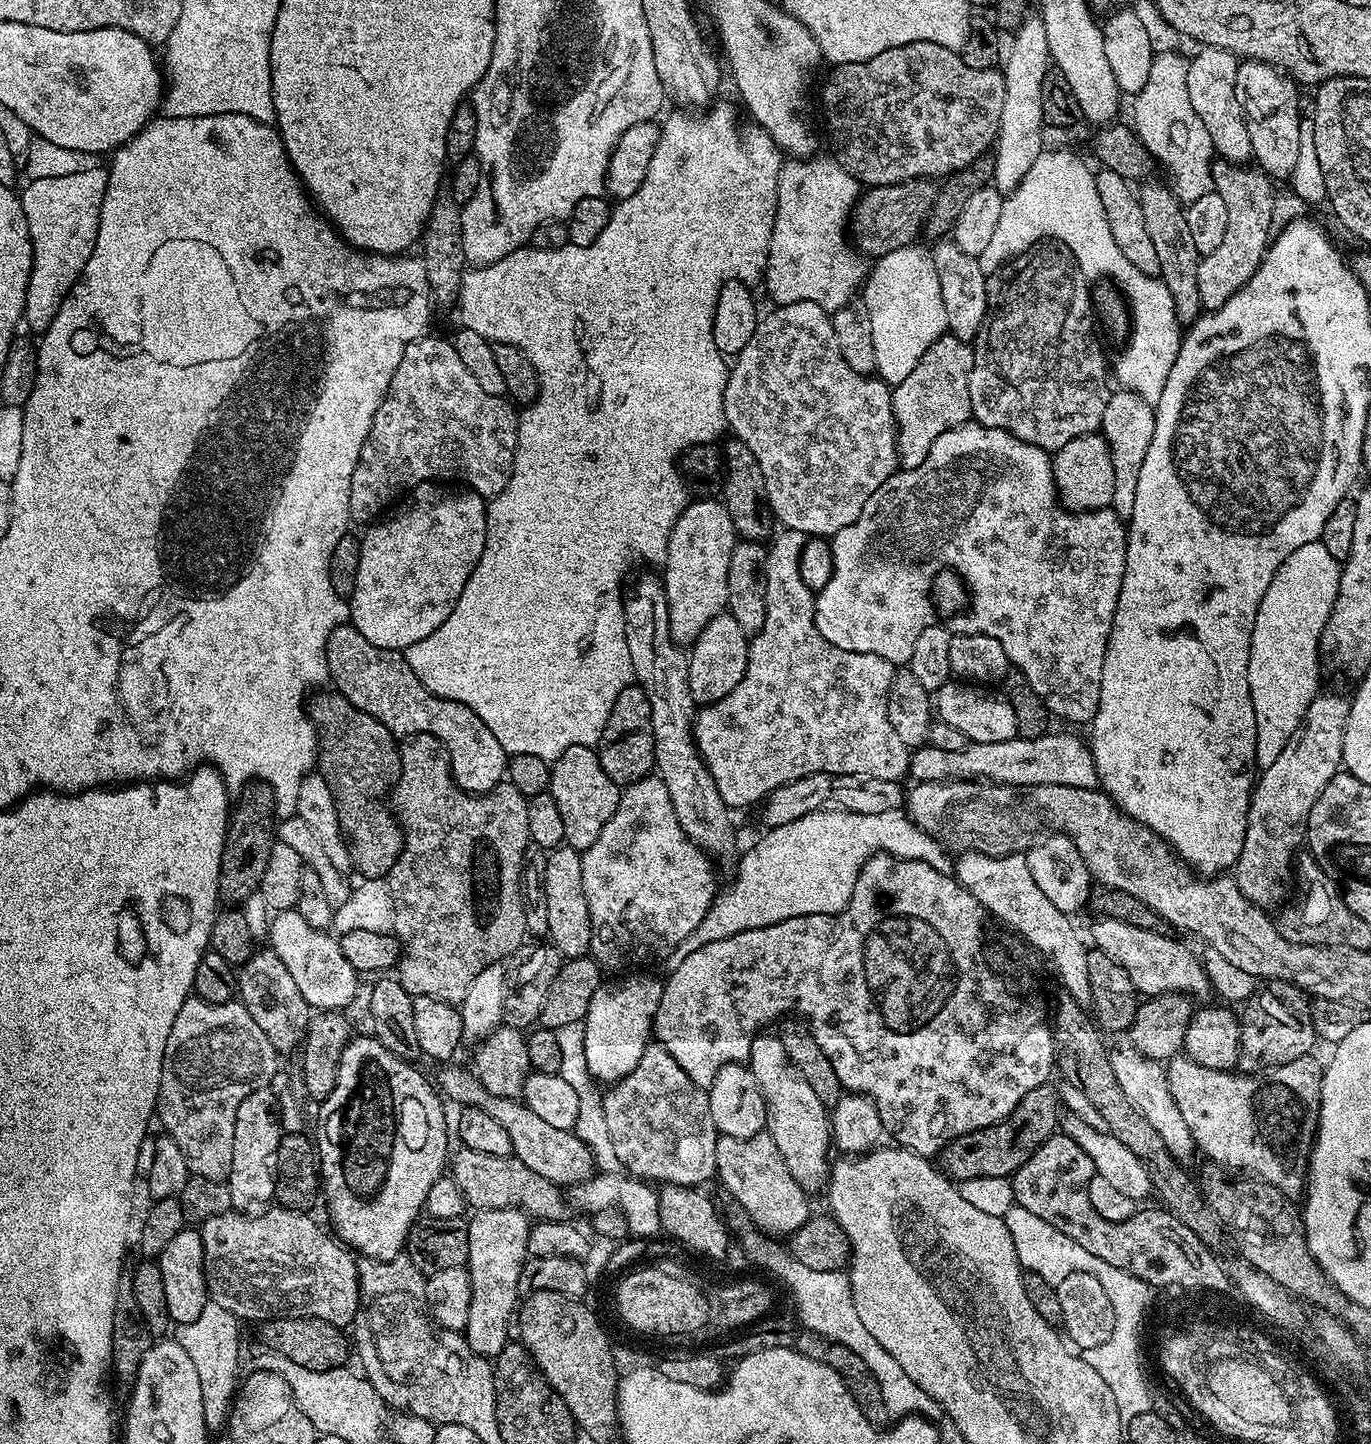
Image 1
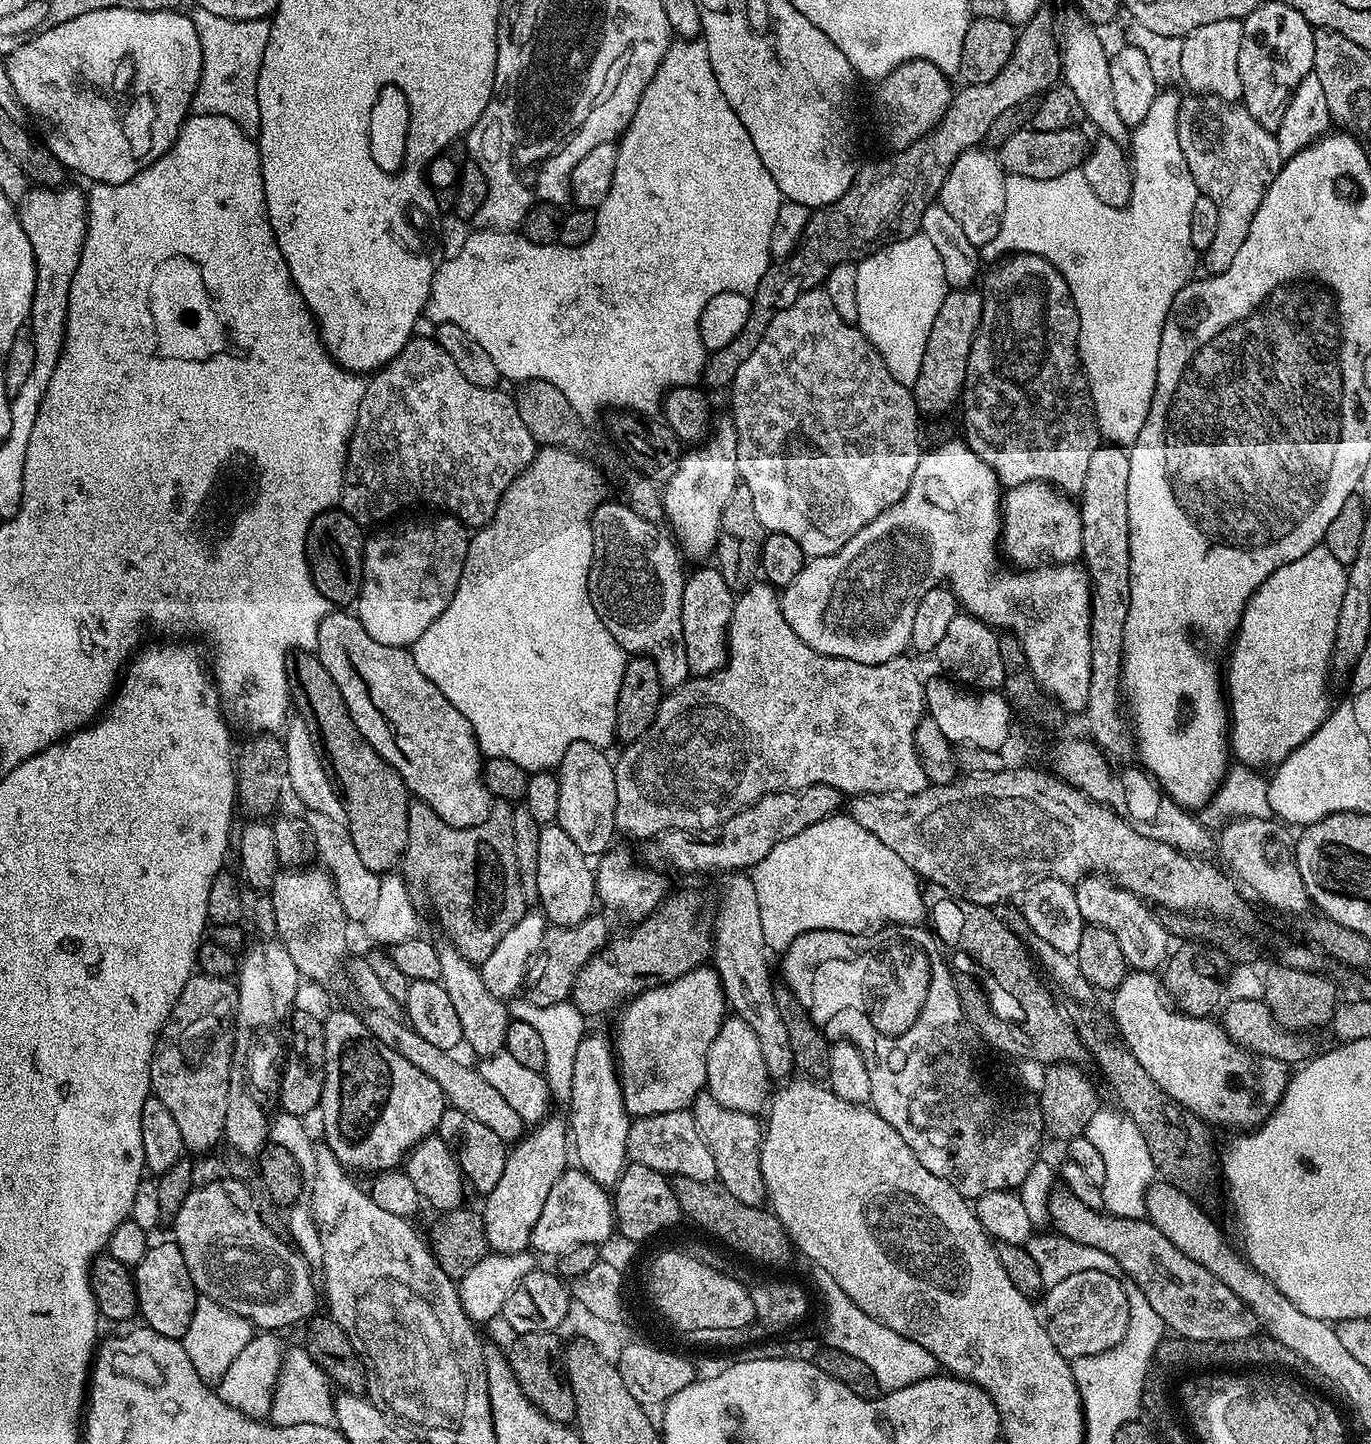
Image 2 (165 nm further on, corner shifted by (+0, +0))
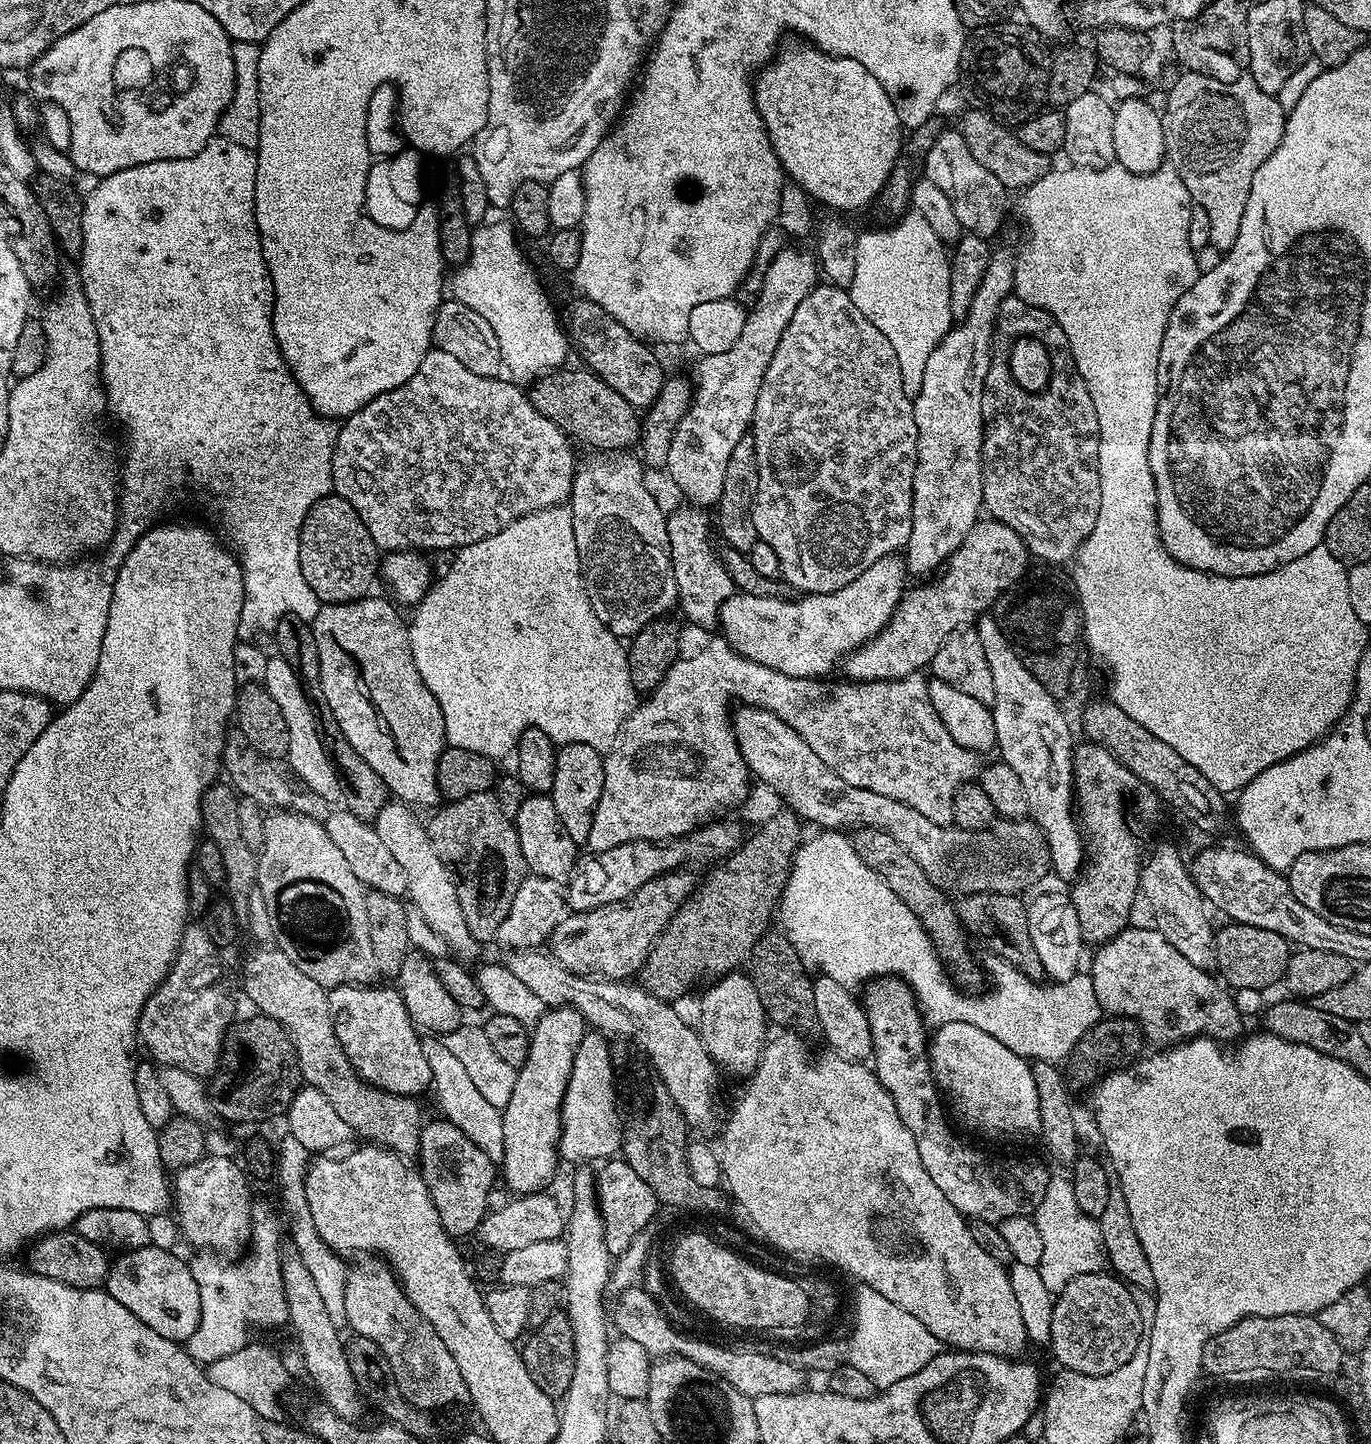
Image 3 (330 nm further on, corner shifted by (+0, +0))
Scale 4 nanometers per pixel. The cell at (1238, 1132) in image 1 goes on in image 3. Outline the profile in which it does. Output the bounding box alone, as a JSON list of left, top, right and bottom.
[1090,926,1246,1046]

